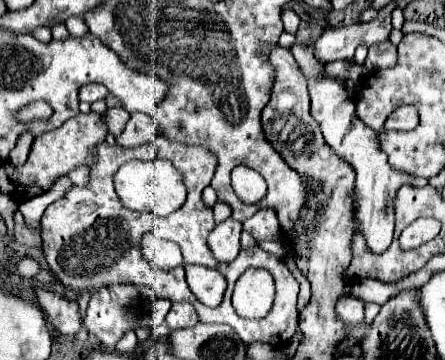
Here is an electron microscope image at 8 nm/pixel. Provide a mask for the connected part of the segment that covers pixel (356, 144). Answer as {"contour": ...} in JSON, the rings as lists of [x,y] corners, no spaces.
{"contour":[[[296,44],[292,48],[292,54],[308,80],[308,92],[310,92],[310,100],[312,100],[312,116],[318,120],[326,144],[356,170],[356,194],[358,194],[356,218],[360,222],[360,230],[364,234],[366,248],[372,254],[382,254],[384,250],[388,250],[392,236],[394,236],[394,210],[392,208],[394,208],[396,190],[402,184],[426,186],[428,180],[424,180],[422,177],[408,176],[404,172],[390,168],[388,160],[384,158],[384,152],[380,152],[380,148],[376,146],[376,134],[372,134],[372,130],[368,130],[368,126],[364,126],[362,122],[356,122],[354,96],[340,82],[336,82],[332,78],[320,78],[320,72],[324,70],[324,66],[314,58],[312,44],[308,44],[308,46]]]}

